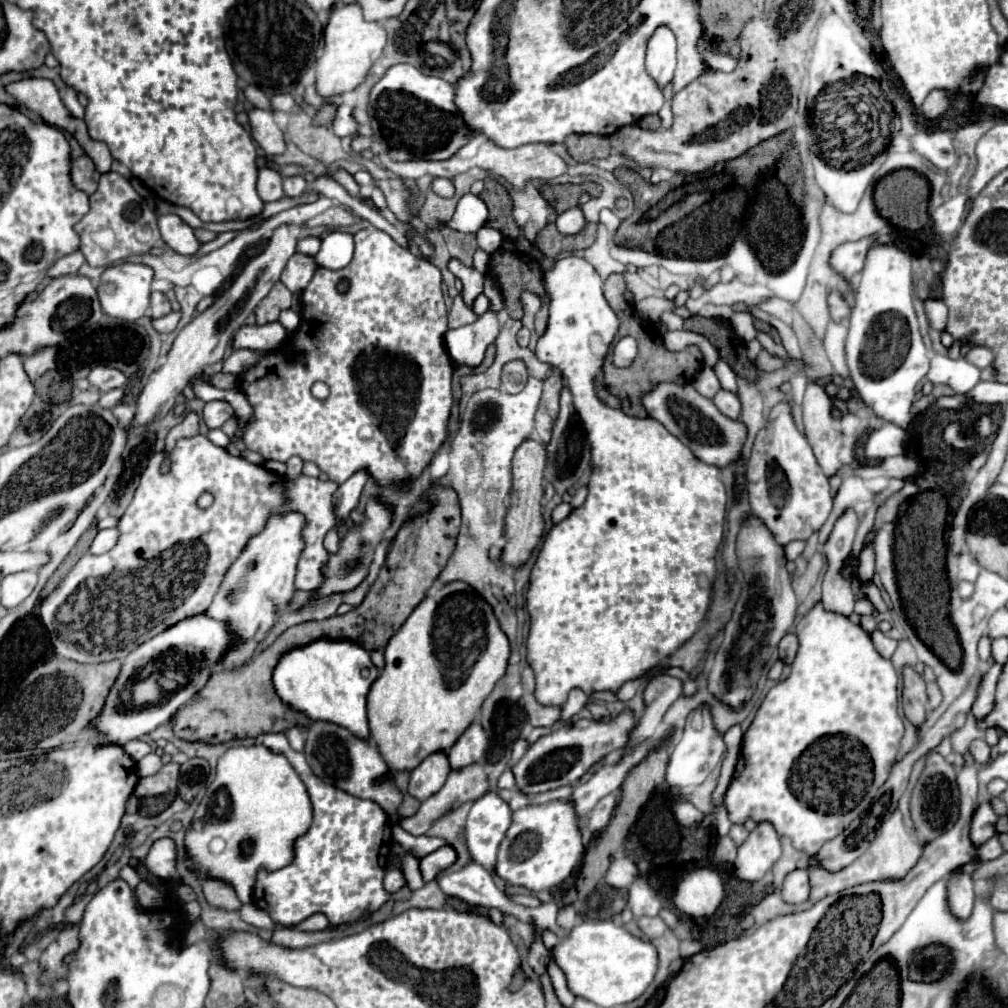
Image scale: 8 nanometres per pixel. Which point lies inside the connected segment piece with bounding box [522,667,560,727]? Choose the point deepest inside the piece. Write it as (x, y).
(540, 716)

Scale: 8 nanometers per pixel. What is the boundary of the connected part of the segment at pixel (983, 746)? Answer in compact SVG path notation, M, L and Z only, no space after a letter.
M976 739L970 743L970 753L974 757L976 763L984 765L990 761L990 745L984 741L984 739Z

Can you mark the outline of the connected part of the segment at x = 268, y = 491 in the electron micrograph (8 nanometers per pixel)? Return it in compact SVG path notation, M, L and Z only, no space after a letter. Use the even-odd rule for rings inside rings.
M196 435L190 439L180 439L170 453L170 469L162 473L162 463L166 453L154 453L140 477L140 485L134 493L132 503L120 517L116 529L120 533L118 543L104 555L86 553L72 571L60 581L60 585L40 603L40 617L50 631L52 645L56 655L74 659L78 663L102 663L112 659L124 659L136 645L150 641L164 629L176 625L186 617L200 615L212 603L212 597L230 567L230 563L240 555L246 541L262 531L266 517L274 513L282 513L288 509L298 509L304 513L308 525L304 531L306 549L298 563L296 573L296 589L312 591L318 589L320 581L324 581L324 561L328 561L328 551L322 541L326 533L338 523L332 505L332 493L336 491L336 483L324 483L314 477L300 477L294 481L288 491L282 491L284 479L266 471L260 465L248 463L244 457L234 457L226 449L214 445L208 437ZM208 491L214 495L214 505L208 509L198 507L198 497Z

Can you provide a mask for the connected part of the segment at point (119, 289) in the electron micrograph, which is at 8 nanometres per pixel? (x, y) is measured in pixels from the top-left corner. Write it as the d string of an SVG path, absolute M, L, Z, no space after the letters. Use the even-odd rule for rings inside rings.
M118 263L108 267L98 285L102 311L116 319L136 321L148 313L152 269L138 263Z

